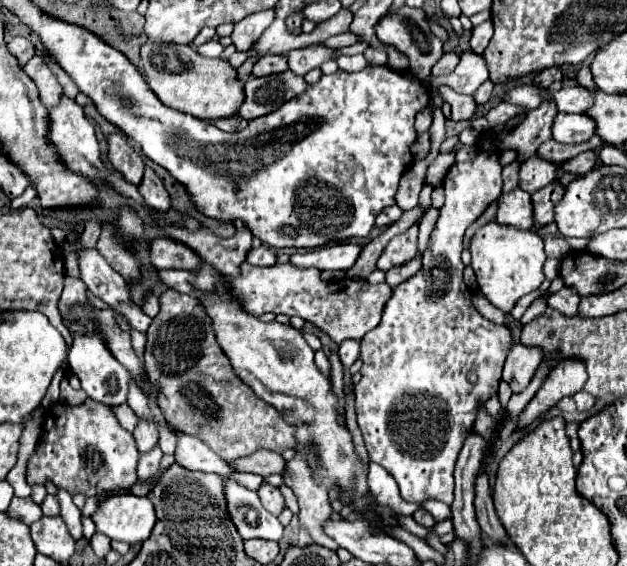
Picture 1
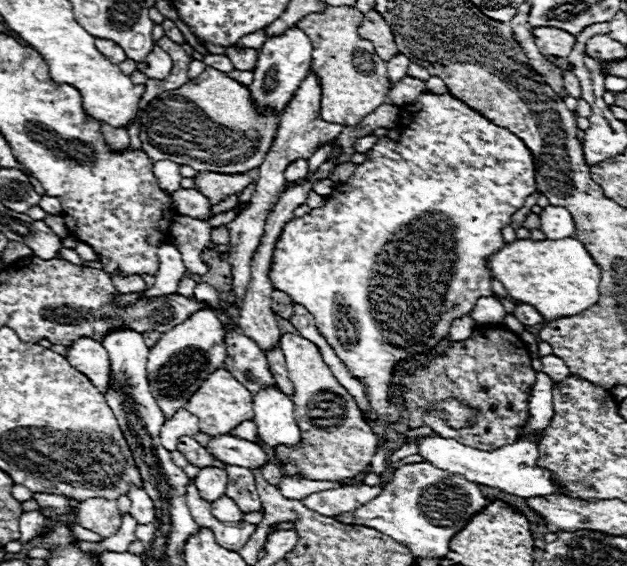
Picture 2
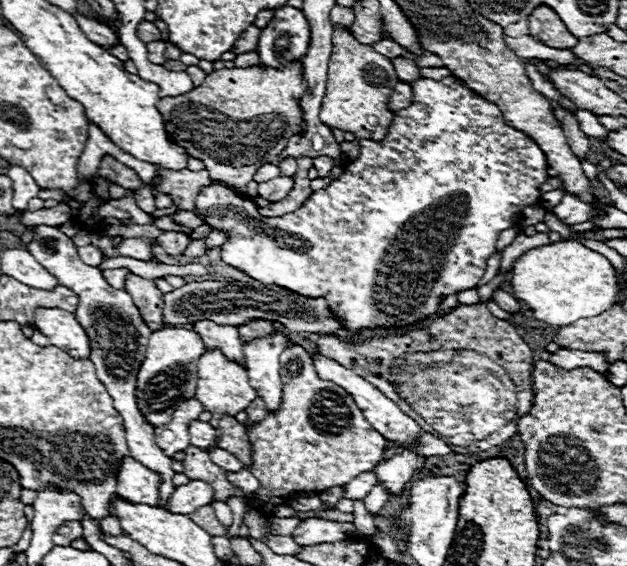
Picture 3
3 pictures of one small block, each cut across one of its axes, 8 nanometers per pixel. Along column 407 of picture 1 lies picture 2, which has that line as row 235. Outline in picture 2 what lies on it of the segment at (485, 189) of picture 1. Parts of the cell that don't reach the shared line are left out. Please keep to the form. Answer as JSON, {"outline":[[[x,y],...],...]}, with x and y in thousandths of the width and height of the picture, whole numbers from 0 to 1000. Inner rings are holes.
{"outline":[[[676,163],[660,184],[644,187],[641,198],[651,201],[641,201],[635,251],[606,244],[603,254],[587,269],[587,283],[577,293],[571,293],[568,304],[552,322],[542,322],[533,332],[533,339],[520,350],[517,364],[501,367],[494,378],[482,385],[469,385],[463,396],[456,396],[450,420],[440,431],[440,445],[434,456],[434,481],[431,481],[431,495],[437,498],[437,505],[456,516],[472,537],[482,537],[501,558],[507,587],[520,597],[520,604],[530,611],[536,629],[549,640],[555,657],[581,678],[581,696],[590,710],[590,742],[612,739],[616,749],[635,746],[641,728],[641,717],[625,714],[628,707],[622,707],[622,693],[625,693],[622,678],[628,657],[638,650],[635,643],[660,633],[663,625],[689,622],[705,601],[715,597],[718,576],[727,562],[753,555],[762,527],[788,523],[785,491],[775,473],[775,456],[804,435],[797,406],[813,396],[813,382],[826,367],[833,367],[836,353],[855,336],[855,314],[852,314],[855,297],[839,254],[833,254],[833,247],[820,240],[813,230],[781,219],[769,201],[756,198],[753,191],[743,191],[743,184],[737,184],[721,166],[695,170],[689,163]]]}

